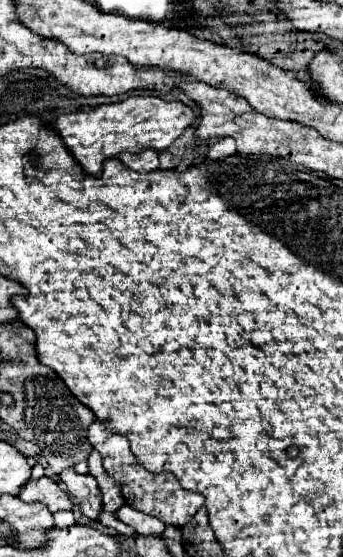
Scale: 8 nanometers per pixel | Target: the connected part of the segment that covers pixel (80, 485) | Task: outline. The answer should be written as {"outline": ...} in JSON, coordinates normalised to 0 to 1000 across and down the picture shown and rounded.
{"outline":[[[195,842],[172,853],[184,871],[195,874],[195,885],[219,896],[236,921],[259,932],[283,932],[294,917],[294,882],[271,853],[230,853],[213,842]]]}

